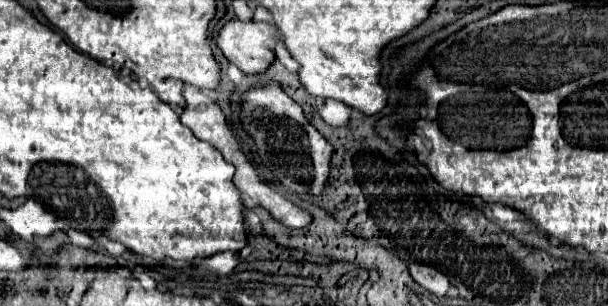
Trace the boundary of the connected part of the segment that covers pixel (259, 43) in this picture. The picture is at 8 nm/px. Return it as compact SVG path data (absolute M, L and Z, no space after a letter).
M230 20L218 36L224 56L244 74L264 74L274 62L278 36L274 26L266 22Z

